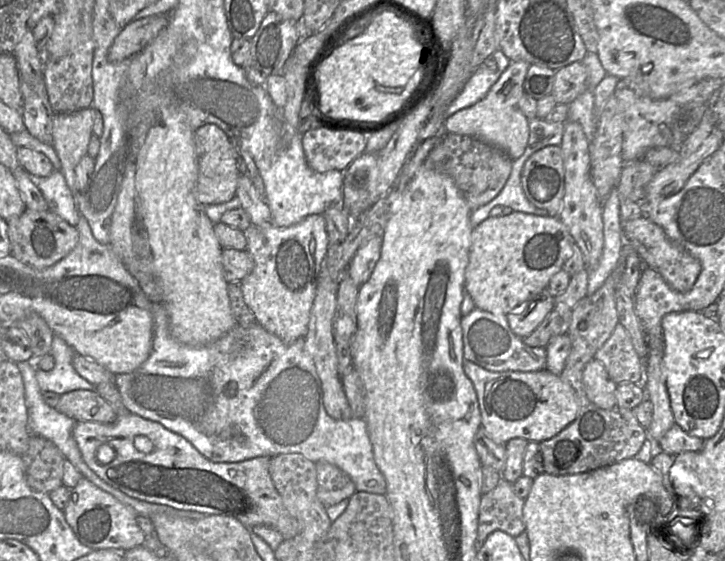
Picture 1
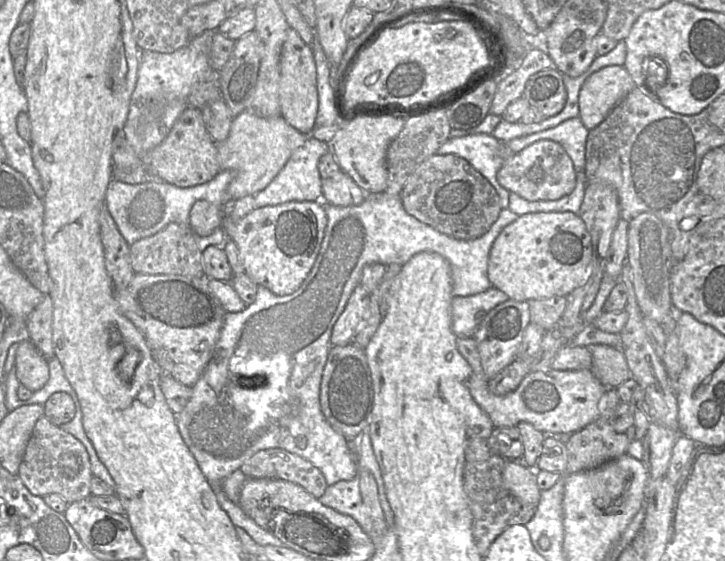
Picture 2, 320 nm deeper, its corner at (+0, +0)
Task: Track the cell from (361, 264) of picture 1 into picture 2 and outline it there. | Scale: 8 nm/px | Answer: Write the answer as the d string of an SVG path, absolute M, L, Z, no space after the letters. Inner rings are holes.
M358 285L333 326L330 337L331 346L346 346L353 342L362 319L369 311L370 292Z

